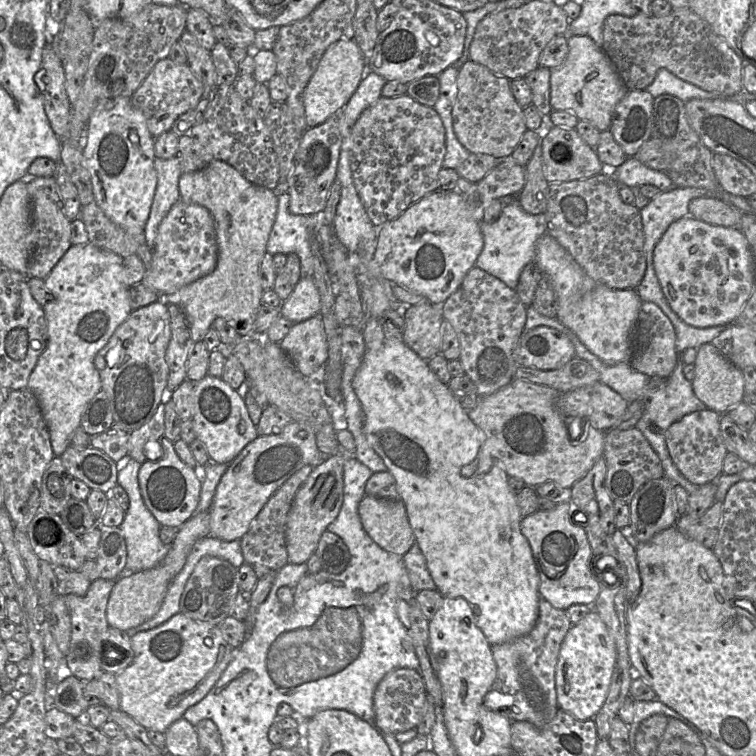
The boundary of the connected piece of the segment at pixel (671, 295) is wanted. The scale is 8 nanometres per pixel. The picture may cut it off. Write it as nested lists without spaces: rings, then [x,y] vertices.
[[[692,216],[674,221],[657,243],[653,264],[671,309],[697,328],[736,322],[754,287],[754,257],[739,227],[708,224]]]

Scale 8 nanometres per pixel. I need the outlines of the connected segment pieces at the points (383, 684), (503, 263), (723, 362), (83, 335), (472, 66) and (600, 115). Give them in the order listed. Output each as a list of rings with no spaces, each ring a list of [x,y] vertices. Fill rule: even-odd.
[[[397,668],[379,682],[373,697],[374,725],[381,733],[396,734],[417,728],[427,707],[427,691],[419,670]]]
[[[513,195],[503,196],[500,201],[504,205],[500,217],[492,223],[481,222],[484,247],[475,265],[500,279],[508,287],[516,289],[521,271],[536,259],[536,243],[547,233],[547,221],[545,213],[527,213]]]
[[[711,343],[698,348],[695,377],[691,381],[697,398],[705,406],[719,414],[743,401],[743,372]]]
[[[90,242],[71,245],[44,281],[47,288],[47,303],[43,306],[47,321],[46,347],[28,378],[27,388],[38,401],[50,434],[53,453],[60,457],[71,445],[75,431],[81,427],[88,403],[102,388],[95,357],[133,311],[130,305],[131,286],[126,283],[123,257]]]
[[[469,59],[459,69],[457,86],[458,93],[452,117],[453,128],[460,143],[471,153],[488,154],[497,159],[510,156],[527,130],[523,108],[512,94],[510,80]]]
[[[568,35],[569,53],[558,67],[551,69],[550,104],[552,111],[570,111],[599,131],[609,130],[616,105],[629,91],[613,62],[601,46],[586,35]]]

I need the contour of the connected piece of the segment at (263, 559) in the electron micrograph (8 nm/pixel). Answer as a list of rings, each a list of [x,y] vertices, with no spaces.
[[[306,465],[295,472],[270,497],[262,510],[253,520],[248,531],[240,540],[244,563],[251,566],[263,565],[272,572],[279,571],[288,563],[285,537],[287,516],[297,491],[306,482],[313,468],[314,466]]]

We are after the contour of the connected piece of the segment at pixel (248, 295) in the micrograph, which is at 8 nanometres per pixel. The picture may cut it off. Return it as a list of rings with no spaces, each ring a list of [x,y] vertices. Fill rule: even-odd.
[[[220,160],[211,161],[201,170],[182,173],[178,188],[182,201],[200,205],[212,215],[218,247],[217,264],[209,275],[182,287],[173,294],[160,296],[160,301],[175,304],[184,312],[194,342],[204,340],[212,327],[213,321],[218,317],[224,318],[243,337],[253,336],[254,333],[263,333],[255,330],[255,320],[265,291],[261,283],[260,264],[267,252],[267,242],[279,205],[278,196],[272,189],[251,183],[234,167]]]

